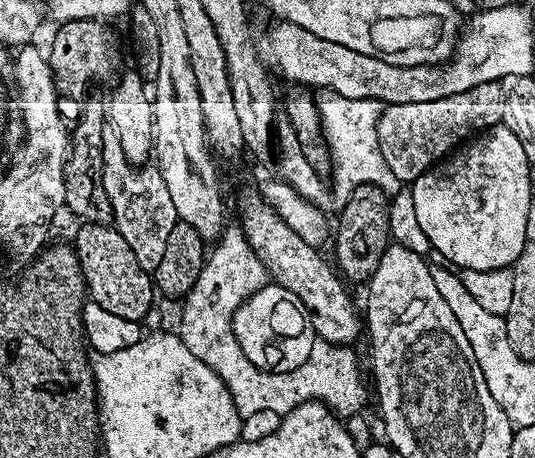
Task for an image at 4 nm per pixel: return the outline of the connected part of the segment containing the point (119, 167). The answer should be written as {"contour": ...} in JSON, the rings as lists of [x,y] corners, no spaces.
{"contour":[[[107,129],[104,133],[103,179],[112,205],[115,230],[125,237],[125,241],[129,241],[129,249],[133,249],[133,257],[137,257],[137,265],[141,265],[145,272],[154,273],[157,265],[161,265],[161,256],[165,254],[165,241],[173,225],[179,222],[179,214],[177,209],[173,209],[169,189],[165,189],[158,167],[138,167],[130,163],[121,150],[121,141],[117,141],[115,130]]]}

